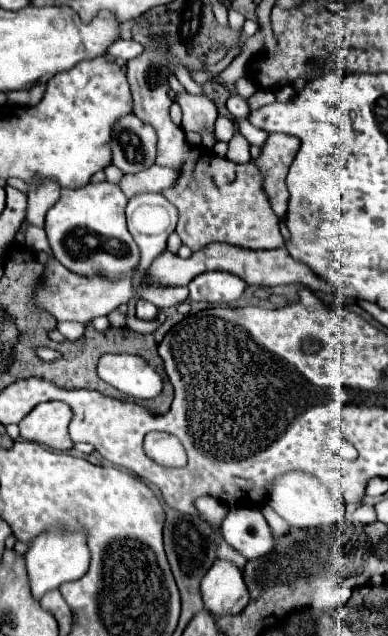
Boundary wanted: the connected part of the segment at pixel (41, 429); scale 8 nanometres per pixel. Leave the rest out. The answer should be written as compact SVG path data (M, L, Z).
M62 401L40 403L20 421L20 437L58 451L68 451L74 447L68 433L70 417L72 409Z

